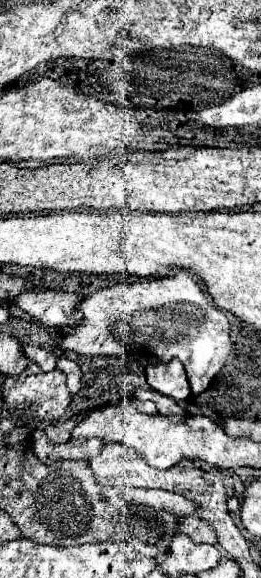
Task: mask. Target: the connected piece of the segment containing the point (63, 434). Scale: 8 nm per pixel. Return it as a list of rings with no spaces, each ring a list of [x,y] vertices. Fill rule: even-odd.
[[[83,415],[65,419],[65,421],[57,421],[57,425],[47,425],[47,427],[45,427],[45,433],[47,433],[49,441],[55,443],[55,445],[67,443],[69,437],[71,437],[71,431],[73,431],[73,427],[75,427],[75,423],[77,423],[81,417],[83,417]]]

